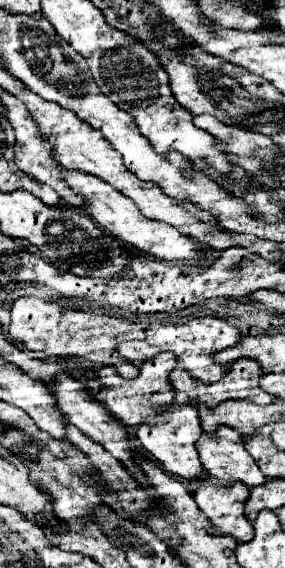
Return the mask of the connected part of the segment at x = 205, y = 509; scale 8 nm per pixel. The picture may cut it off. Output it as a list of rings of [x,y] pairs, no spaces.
[[[234,483],[230,487],[204,485],[194,493],[198,509],[206,515],[218,535],[232,535],[236,541],[252,541],[254,529],[244,515],[244,503],[250,497],[250,487]]]

